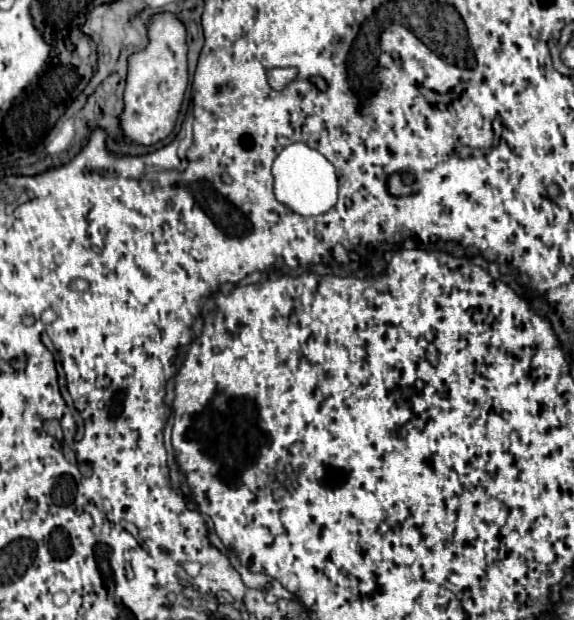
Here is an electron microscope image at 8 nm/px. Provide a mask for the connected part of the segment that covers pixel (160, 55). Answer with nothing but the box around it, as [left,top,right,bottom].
[118,13,188,147]

